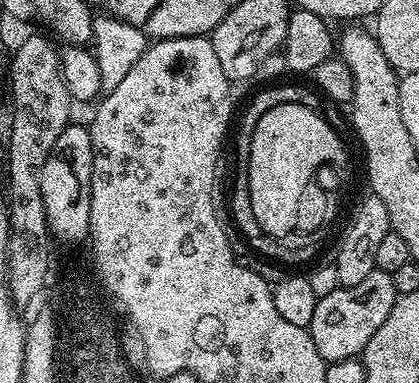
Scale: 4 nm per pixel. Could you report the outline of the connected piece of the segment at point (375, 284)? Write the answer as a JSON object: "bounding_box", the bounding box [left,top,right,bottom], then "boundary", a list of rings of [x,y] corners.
{"bounding_box":[307,269,397,364],"boundary":[[[376,269],[360,284],[338,286],[335,292],[318,298],[307,329],[311,340],[315,340],[319,356],[323,356],[327,364],[360,356],[367,348],[367,340],[375,336],[375,328],[387,320],[387,312],[391,312],[397,296],[393,275]]]}

